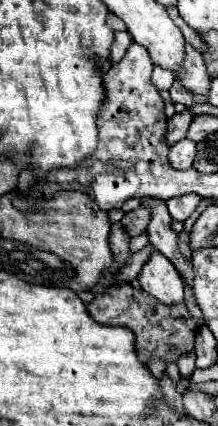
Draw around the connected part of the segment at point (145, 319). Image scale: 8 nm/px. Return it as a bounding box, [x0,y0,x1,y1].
[87,284,197,364]

